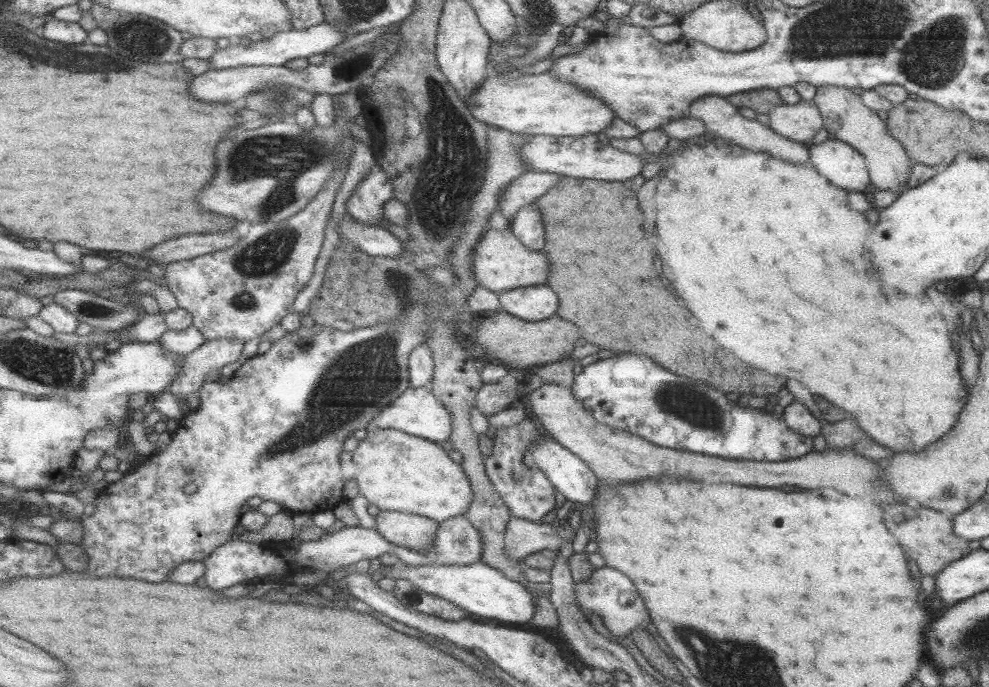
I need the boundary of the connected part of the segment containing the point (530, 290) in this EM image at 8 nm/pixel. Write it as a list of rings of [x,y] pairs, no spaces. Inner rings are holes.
[[[545,284],[514,288],[500,294],[502,311],[529,322],[553,316],[559,308],[559,296]]]

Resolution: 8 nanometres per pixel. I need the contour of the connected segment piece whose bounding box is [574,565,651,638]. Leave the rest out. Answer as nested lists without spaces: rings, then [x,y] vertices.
[[[605,565],[594,571],[589,576],[589,582],[576,582],[577,586],[574,589],[576,601],[584,610],[584,614],[589,616],[589,613],[592,612],[600,616],[607,632],[615,638],[630,638],[634,628],[645,629],[651,620],[647,616],[647,609],[643,606],[641,596],[637,594],[635,586],[631,584],[631,580],[625,574],[621,574],[619,570]]]

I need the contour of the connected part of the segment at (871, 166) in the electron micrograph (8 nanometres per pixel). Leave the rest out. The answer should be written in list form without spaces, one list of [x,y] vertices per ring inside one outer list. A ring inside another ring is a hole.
[[[823,85],[816,87],[811,103],[823,117],[824,128],[833,138],[852,146],[865,159],[868,178],[877,190],[902,193],[908,189],[909,171],[913,162],[897,139],[889,134],[886,121],[879,119],[876,112],[863,106],[860,96],[853,94],[850,88]]]

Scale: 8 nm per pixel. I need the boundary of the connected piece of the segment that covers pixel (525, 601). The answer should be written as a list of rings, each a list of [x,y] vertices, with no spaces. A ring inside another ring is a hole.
[[[483,560],[466,565],[412,565],[399,561],[394,565],[385,565],[384,572],[395,581],[407,580],[419,590],[447,598],[481,618],[499,618],[511,624],[523,624],[523,622],[531,622],[535,614],[535,598],[529,587],[505,577],[502,571],[489,566]]]

